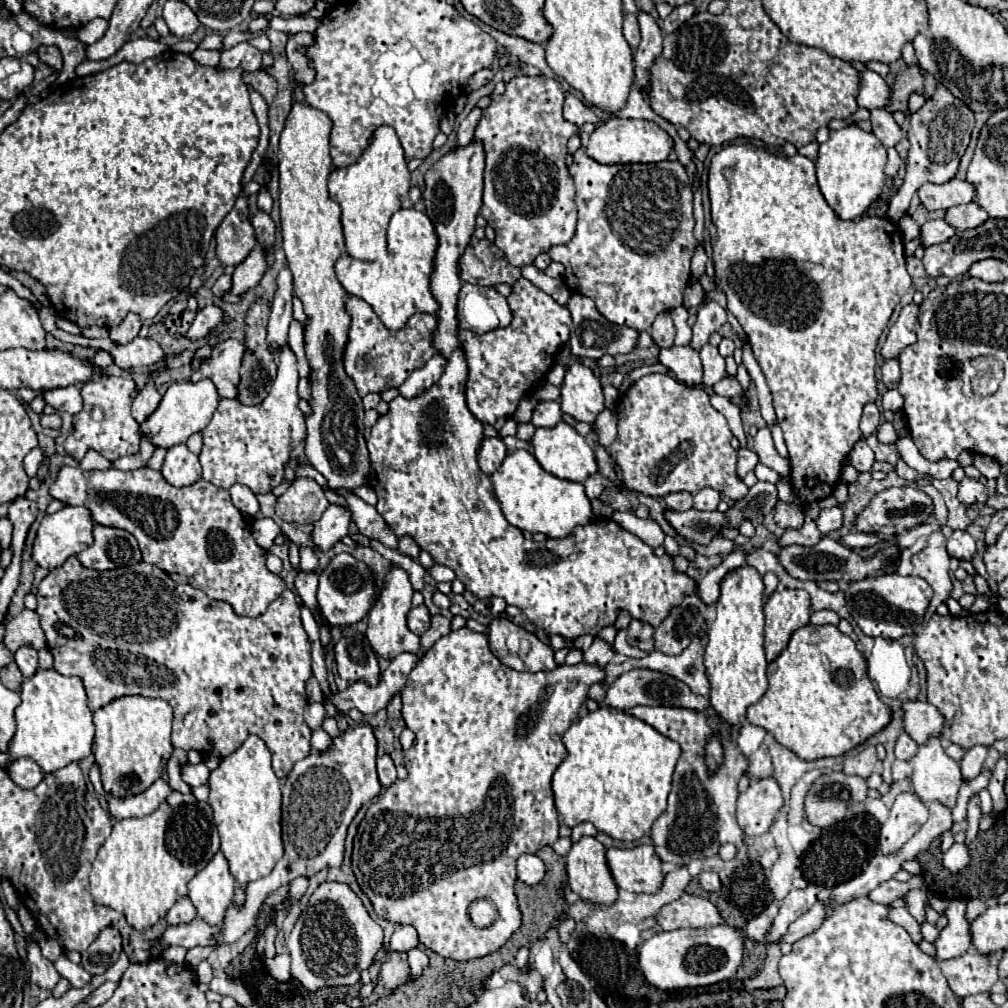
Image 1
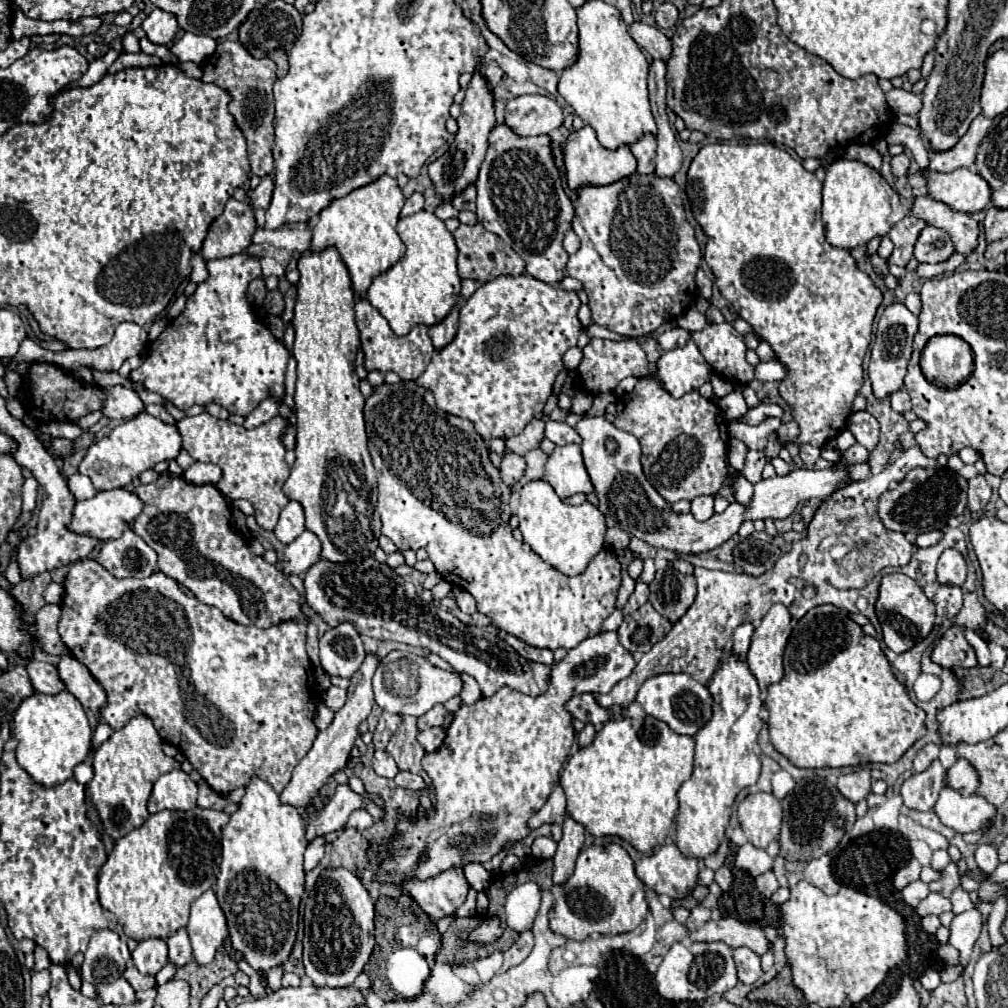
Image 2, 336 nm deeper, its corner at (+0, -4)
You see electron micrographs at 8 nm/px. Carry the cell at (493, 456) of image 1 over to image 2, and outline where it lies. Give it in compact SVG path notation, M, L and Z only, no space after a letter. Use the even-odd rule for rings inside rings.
M507 451L503 455L503 461L501 461L501 479L511 487L515 485L521 477L523 477L523 471L525 471L525 459L513 451Z

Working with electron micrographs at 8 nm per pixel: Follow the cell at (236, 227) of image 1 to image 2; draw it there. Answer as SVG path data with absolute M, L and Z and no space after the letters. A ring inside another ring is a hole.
M229 199L221 217L217 217L205 237L201 255L205 261L243 253L251 245L255 233L255 215L249 203Z

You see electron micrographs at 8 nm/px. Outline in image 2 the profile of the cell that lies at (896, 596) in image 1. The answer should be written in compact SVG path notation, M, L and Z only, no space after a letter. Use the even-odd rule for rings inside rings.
M889 573L881 579L875 613L883 629L883 641L895 653L903 653L911 649L915 643L919 643L921 639L925 639L929 631L933 629L933 621L935 621L933 601L929 601L923 595L921 587L911 577L901 575L901 573Z

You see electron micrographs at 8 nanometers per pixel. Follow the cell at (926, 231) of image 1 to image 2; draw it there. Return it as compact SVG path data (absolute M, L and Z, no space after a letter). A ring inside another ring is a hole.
M907 215L905 219L901 219L899 223L895 223L889 231L891 241L895 241L895 249L891 253L891 257L887 259L887 263L895 263L899 267L905 267L911 259L913 259L913 249L917 243L917 237L921 233L921 229L927 227L927 223L915 215Z

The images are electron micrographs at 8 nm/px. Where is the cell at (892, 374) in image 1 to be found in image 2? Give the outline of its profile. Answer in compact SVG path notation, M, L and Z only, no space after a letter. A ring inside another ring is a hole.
M899 389L899 391L891 393L889 399L891 399L891 407L893 407L897 413L903 413L903 411L911 409L911 401L909 401L909 395L907 395L905 389Z

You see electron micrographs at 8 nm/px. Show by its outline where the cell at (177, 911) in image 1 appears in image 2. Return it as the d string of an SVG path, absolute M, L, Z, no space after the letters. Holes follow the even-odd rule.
M179 929L175 931L169 939L169 961L177 963L177 965L185 965L193 959L193 949L191 949L191 941L189 941L189 933L187 929Z

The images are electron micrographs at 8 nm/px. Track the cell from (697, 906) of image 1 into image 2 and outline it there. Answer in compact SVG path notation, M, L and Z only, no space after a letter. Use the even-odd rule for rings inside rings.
M721 917L721 919L709 919L703 927L689 931L689 941L723 941L731 949L737 947L749 947L755 953L763 955L769 947L769 941L765 939L763 931L755 925L743 923L735 917Z

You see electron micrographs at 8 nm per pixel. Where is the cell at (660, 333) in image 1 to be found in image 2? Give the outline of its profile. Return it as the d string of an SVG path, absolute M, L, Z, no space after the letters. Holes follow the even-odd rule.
M673 327L669 331L665 331L657 341L661 345L661 349L675 349L675 347L683 347L689 341L689 333L681 327Z

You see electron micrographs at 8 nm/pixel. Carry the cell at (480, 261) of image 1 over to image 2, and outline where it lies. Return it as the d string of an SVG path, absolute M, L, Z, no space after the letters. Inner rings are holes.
M481 223L479 225L459 225L459 229L453 233L459 257L457 257L457 273L461 279L475 279L481 283L493 281L499 275L523 275L525 273L525 261L495 233L489 233Z

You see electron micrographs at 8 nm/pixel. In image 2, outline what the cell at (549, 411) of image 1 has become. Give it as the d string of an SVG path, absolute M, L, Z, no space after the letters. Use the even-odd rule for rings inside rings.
M551 419L545 423L545 437L549 441L553 441L555 445L581 443L581 437L573 427L569 427L567 423L561 423L561 421L551 421Z

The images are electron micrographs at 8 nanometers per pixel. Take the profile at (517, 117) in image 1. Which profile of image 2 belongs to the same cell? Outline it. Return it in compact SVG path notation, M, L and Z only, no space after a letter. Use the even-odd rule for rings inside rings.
M505 123L495 125L489 135L489 149L481 163L475 189L477 217L483 227L499 235L525 259L525 269L531 277L545 283L559 283L567 263L567 253L561 243L571 229L573 205L563 191L549 135L521 137Z

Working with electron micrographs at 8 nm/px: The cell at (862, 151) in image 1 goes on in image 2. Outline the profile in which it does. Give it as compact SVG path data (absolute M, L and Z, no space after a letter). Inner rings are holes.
M835 159L827 167L823 181L823 223L827 241L833 247L853 249L865 245L875 235L887 235L891 225L907 217L911 211L901 203L897 191L883 179L883 175L869 165L853 159Z

